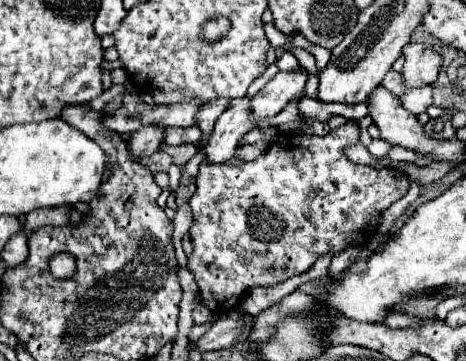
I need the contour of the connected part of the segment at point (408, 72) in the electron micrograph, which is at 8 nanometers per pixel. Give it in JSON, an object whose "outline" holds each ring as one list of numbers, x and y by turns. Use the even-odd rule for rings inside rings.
{"outline":[[410,42,404,46,402,54,406,56,406,64,402,70,406,86,424,86,438,78,442,56,432,46]]}

